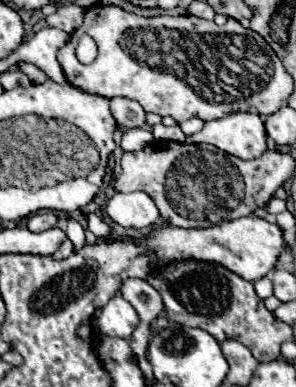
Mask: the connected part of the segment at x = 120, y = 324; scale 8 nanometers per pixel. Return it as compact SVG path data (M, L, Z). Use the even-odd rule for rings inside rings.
M117 294L105 304L95 324L105 336L129 340L133 330L139 326L139 316L135 308L121 294Z

